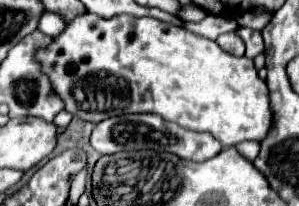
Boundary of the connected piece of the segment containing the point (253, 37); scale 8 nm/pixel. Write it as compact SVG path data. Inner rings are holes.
M240 27L240 29L238 29L238 35L242 37L242 41L244 41L244 45L246 45L246 55L248 55L250 59L254 59L256 55L264 53L264 39L262 39L262 33L260 33L260 31Z

